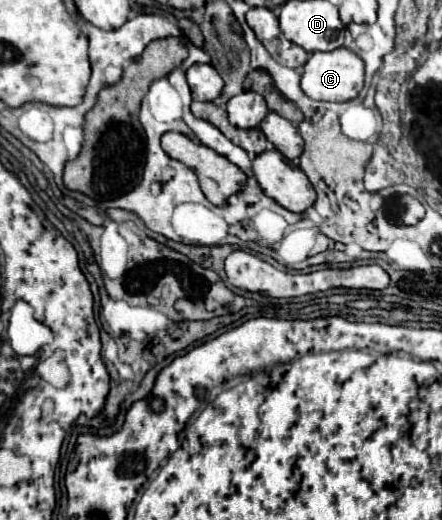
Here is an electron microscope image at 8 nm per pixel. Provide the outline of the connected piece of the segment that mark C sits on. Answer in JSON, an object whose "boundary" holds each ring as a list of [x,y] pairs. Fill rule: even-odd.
{"boundary":[[[336,48],[334,52],[314,52],[304,64],[302,74],[302,90],[312,100],[326,102],[348,102],[358,96],[364,86],[364,64],[362,60],[348,48]]]}

